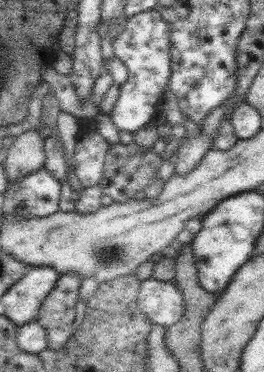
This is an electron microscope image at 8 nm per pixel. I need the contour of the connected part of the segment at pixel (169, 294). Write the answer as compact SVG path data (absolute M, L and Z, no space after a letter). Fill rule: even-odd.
M152 276L141 281L138 307L151 324L169 327L180 322L184 315L184 296L174 282Z

